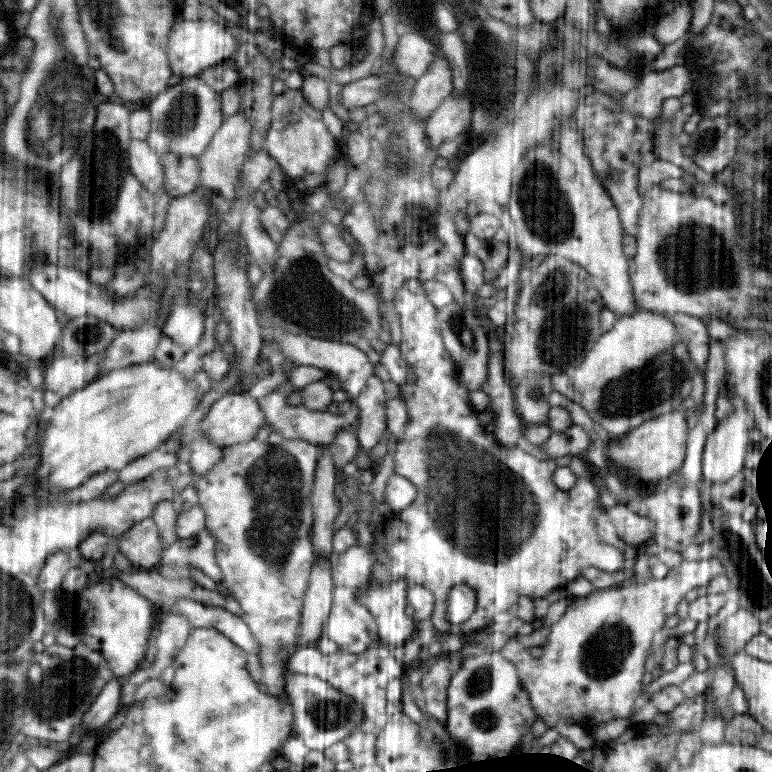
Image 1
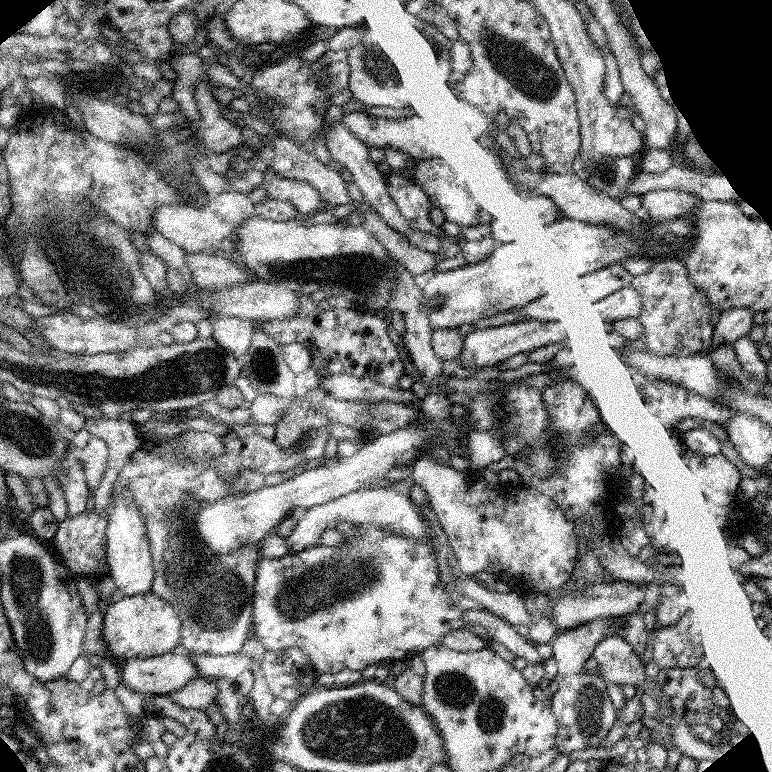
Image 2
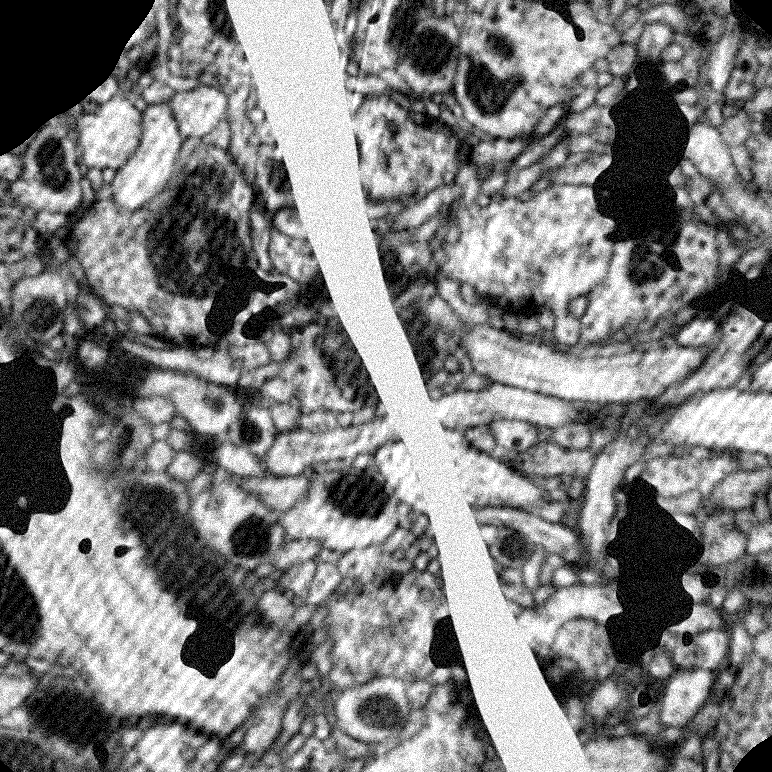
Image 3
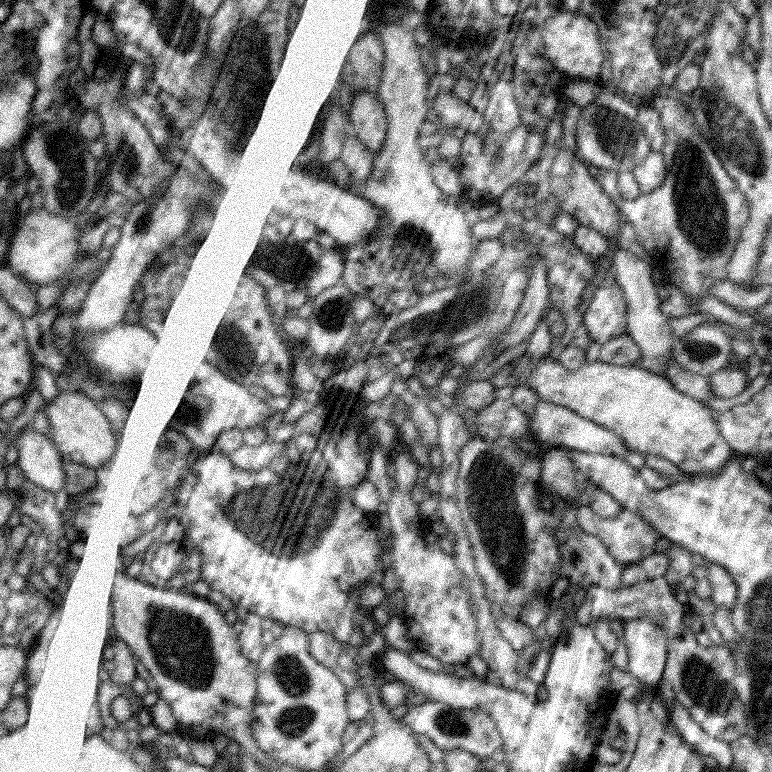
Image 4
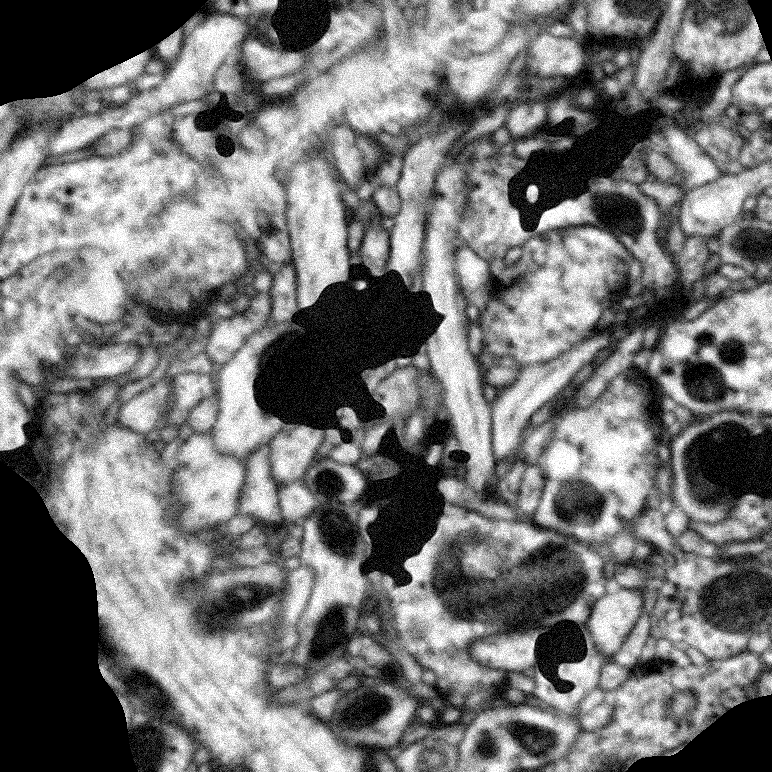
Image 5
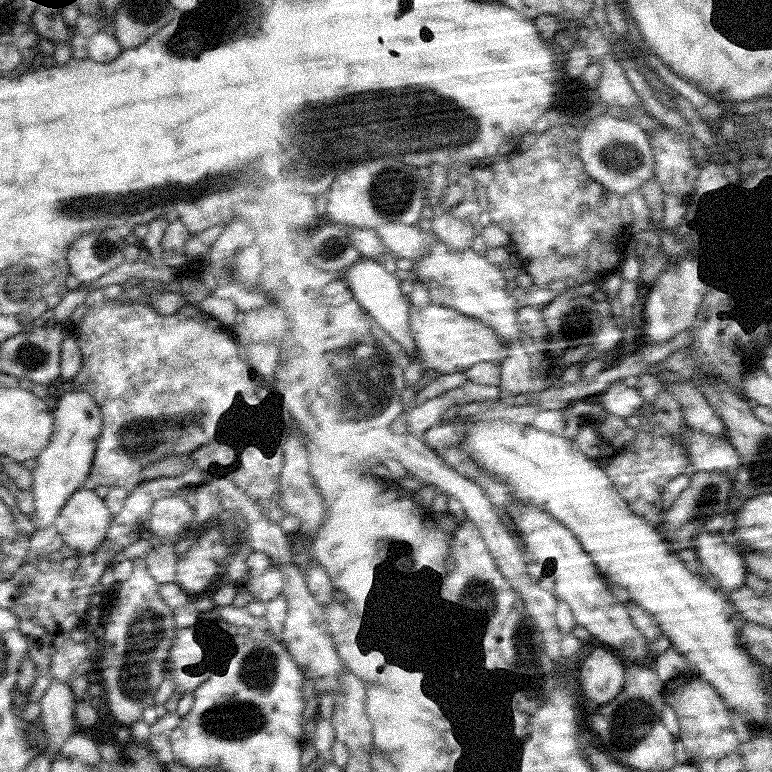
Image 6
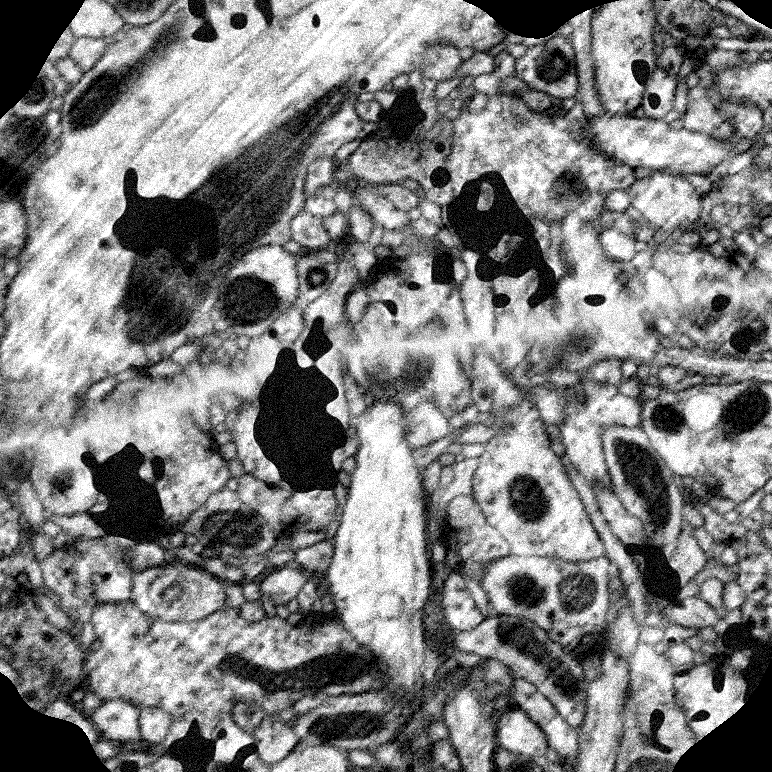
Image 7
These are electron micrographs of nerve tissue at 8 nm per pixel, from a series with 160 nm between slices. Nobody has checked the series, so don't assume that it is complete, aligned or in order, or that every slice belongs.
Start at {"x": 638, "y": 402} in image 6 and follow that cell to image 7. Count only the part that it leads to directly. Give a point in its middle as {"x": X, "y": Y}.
{"x": 281, "y": 587}

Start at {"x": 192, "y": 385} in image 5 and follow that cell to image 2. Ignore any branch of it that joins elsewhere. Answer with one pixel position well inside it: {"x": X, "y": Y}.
{"x": 305, "y": 197}

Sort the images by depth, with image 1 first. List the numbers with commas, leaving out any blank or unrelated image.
1, 4, 2, 5, 3, 6, 7

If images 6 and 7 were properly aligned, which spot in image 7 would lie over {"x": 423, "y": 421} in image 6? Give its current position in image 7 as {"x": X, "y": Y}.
{"x": 394, "y": 448}

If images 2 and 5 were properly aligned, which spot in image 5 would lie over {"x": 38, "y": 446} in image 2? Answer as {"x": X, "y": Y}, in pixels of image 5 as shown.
{"x": 365, "y": 714}

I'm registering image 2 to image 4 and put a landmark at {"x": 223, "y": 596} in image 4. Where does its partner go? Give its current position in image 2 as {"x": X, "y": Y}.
{"x": 357, "y": 667}

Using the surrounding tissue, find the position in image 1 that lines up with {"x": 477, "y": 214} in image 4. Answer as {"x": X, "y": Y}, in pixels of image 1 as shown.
{"x": 322, "y": 205}

